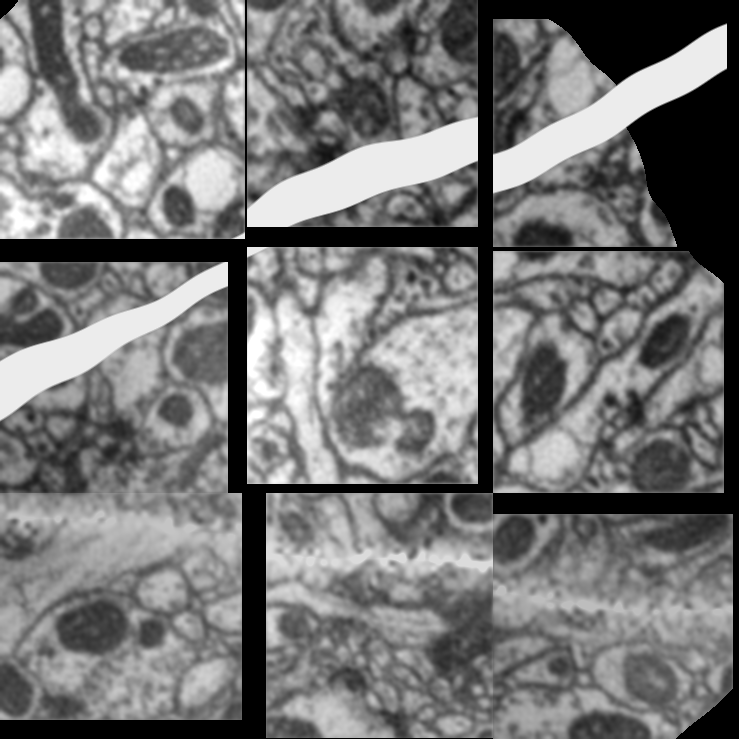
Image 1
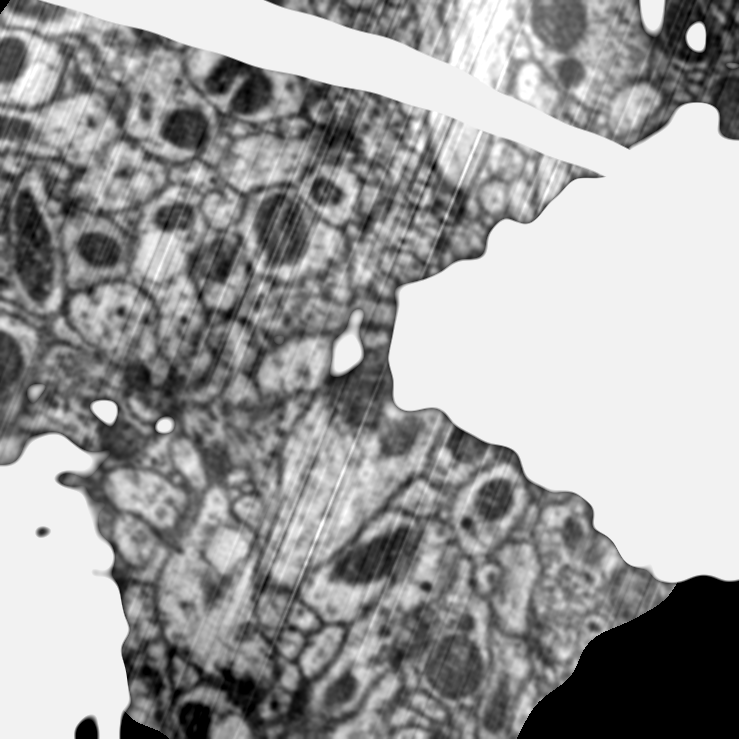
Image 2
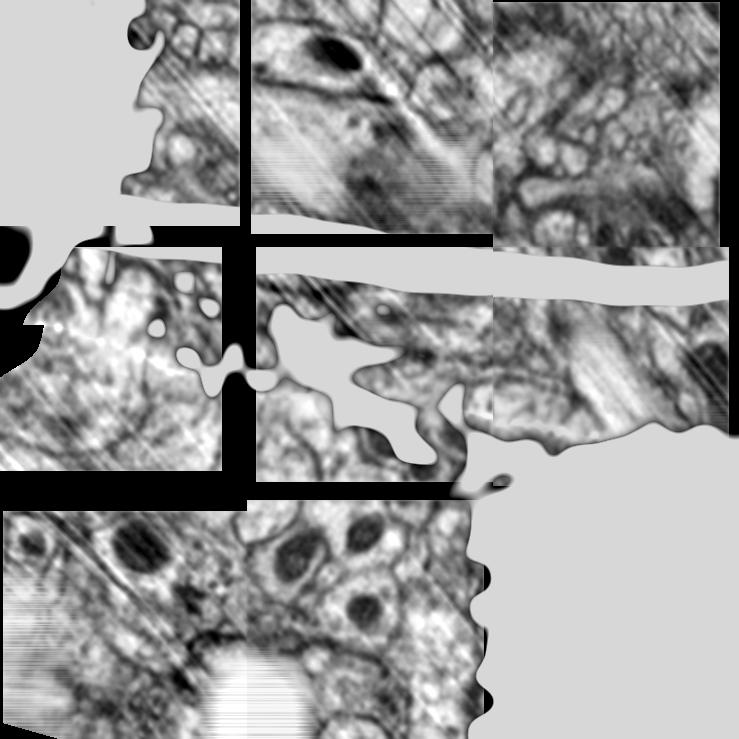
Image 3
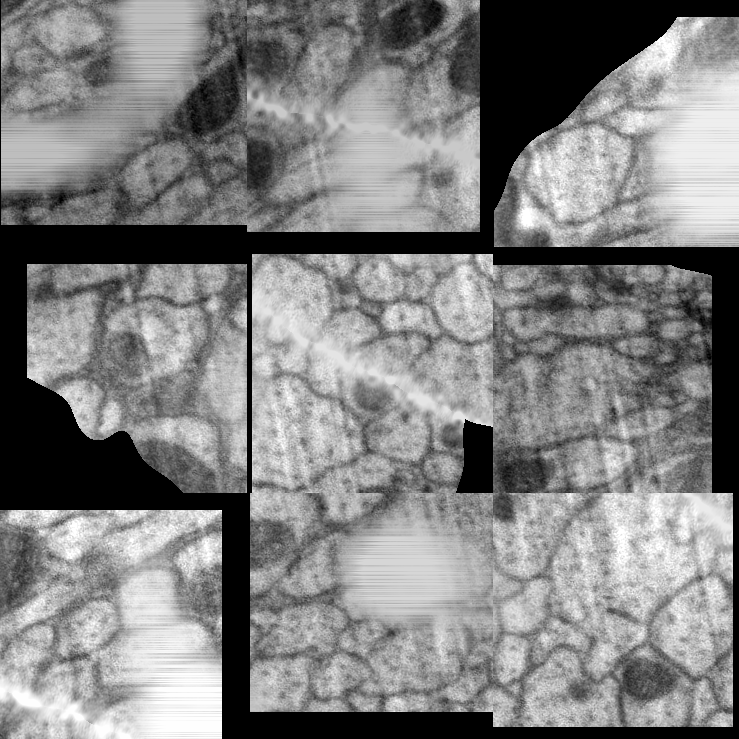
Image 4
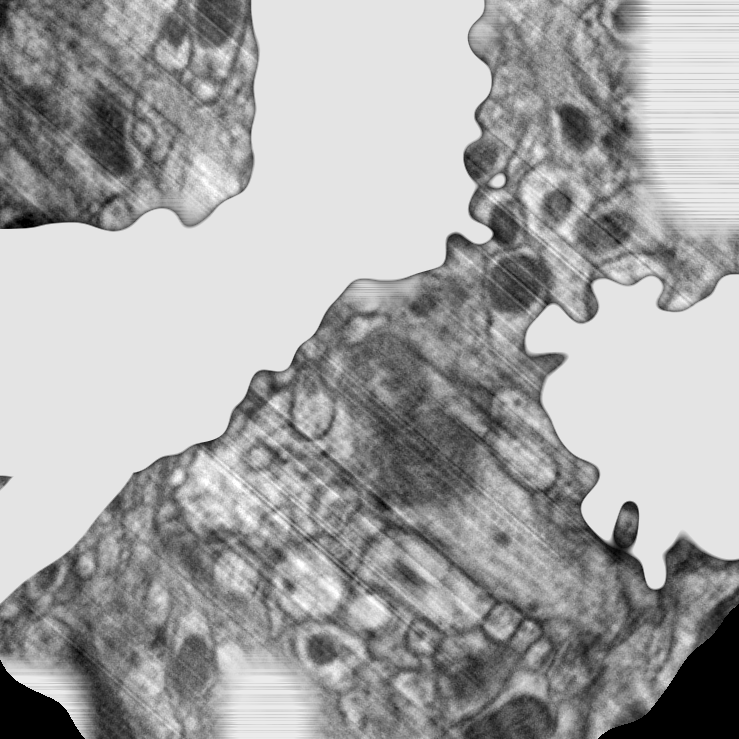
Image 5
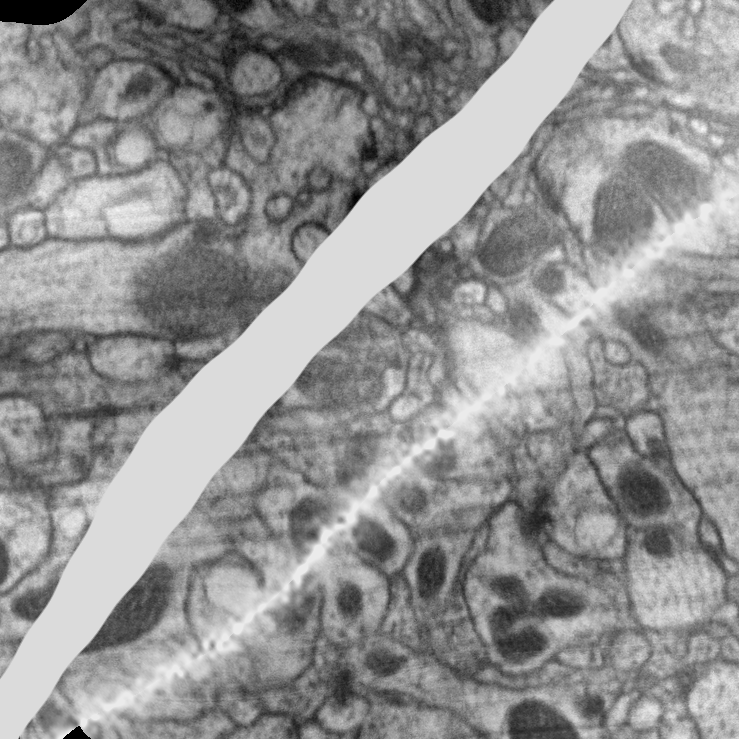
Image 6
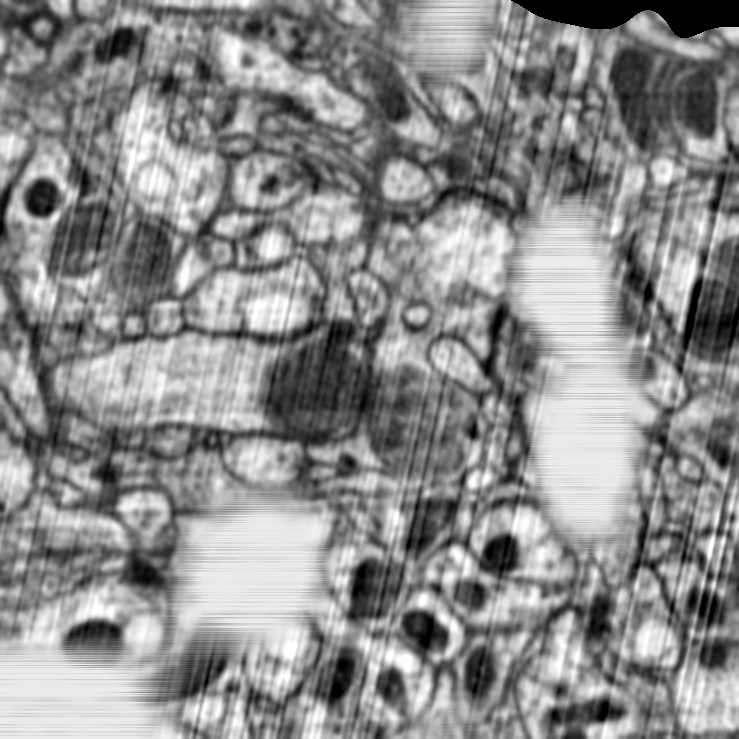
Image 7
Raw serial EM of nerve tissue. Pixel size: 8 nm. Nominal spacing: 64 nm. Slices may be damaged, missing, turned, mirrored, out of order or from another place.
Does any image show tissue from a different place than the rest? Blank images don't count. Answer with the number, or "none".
4

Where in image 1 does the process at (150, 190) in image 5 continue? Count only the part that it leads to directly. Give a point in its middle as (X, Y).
(164, 589)

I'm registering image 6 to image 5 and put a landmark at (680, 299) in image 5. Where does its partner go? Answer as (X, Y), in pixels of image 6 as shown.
(179, 626)

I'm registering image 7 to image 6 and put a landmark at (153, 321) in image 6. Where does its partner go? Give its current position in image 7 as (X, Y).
(286, 421)

